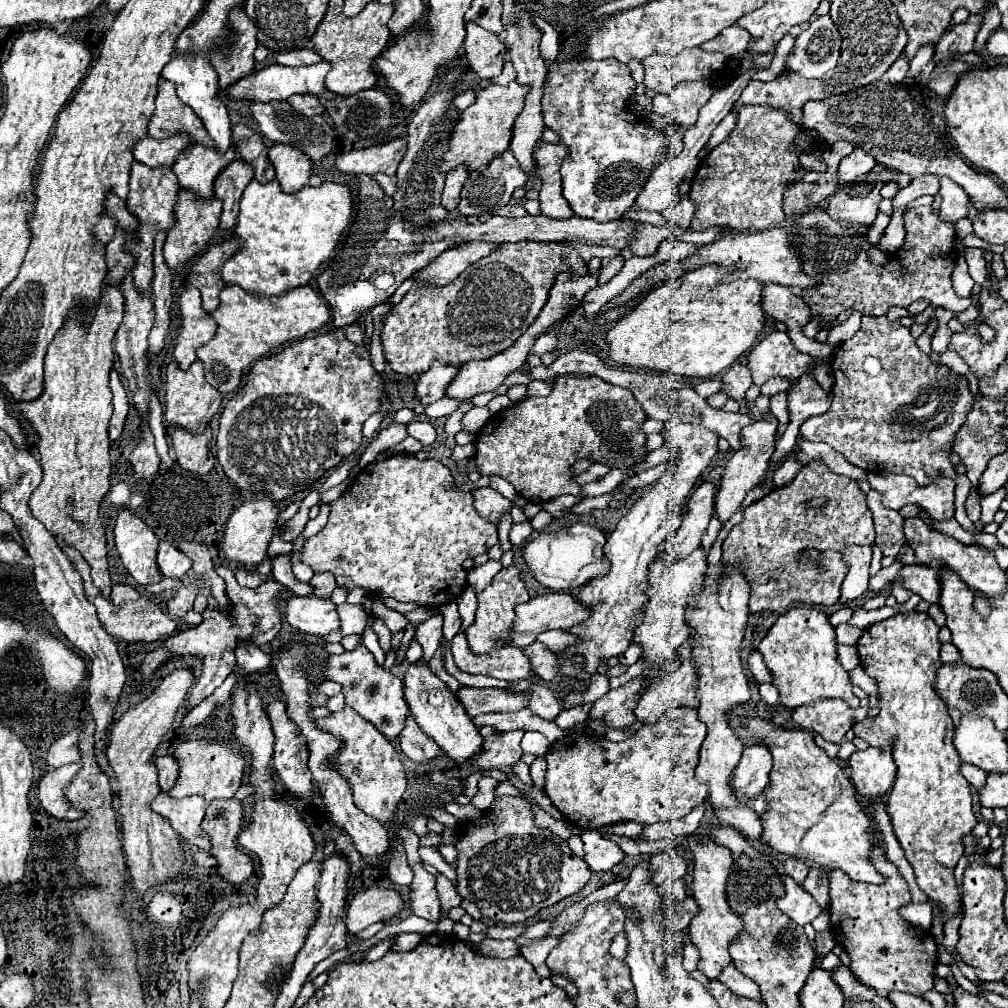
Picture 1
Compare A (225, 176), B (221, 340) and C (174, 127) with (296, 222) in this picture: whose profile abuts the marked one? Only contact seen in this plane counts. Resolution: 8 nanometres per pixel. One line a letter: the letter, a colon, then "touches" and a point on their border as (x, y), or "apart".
A: touches (239, 201)
B: touches (264, 296)
C: apart

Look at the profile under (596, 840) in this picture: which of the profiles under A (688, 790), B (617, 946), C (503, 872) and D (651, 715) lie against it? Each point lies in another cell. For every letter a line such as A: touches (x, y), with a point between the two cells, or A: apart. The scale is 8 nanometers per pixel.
A: touches (590, 829)
B: apart
C: touches (587, 864)
D: apart

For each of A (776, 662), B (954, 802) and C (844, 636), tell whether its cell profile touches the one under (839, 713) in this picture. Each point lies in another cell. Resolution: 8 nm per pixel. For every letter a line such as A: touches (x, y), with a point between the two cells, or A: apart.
A: touches (827, 698)
B: touches (858, 720)
C: apart

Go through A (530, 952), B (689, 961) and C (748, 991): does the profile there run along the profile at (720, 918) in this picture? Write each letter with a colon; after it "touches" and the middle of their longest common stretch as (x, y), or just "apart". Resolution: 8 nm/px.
A: apart
B: touches (697, 949)
C: touches (723, 970)

